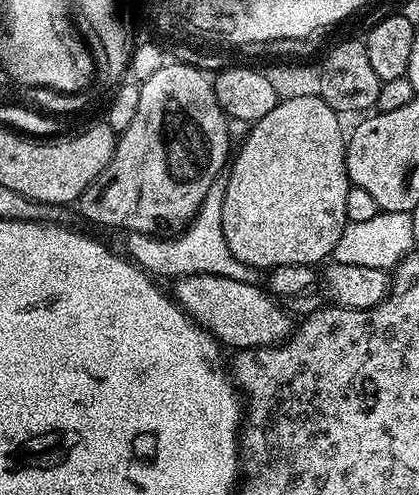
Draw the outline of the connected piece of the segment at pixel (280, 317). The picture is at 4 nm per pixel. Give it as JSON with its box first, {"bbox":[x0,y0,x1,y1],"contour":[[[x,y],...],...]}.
{"bbox":[173,275,293,349],"contour":[[[180,275],[174,280],[173,299],[199,323],[207,326],[211,335],[234,349],[269,347],[286,340],[293,330],[287,316],[288,308],[274,300],[262,286],[217,275]]]}

